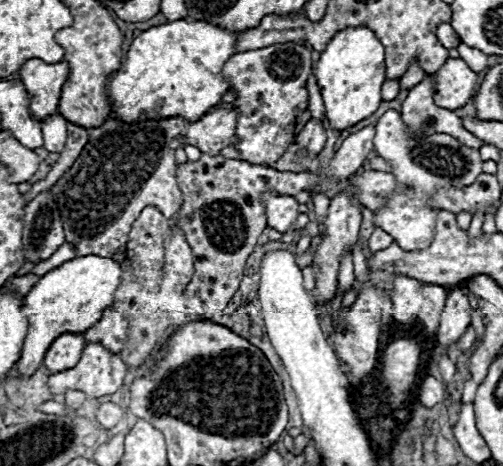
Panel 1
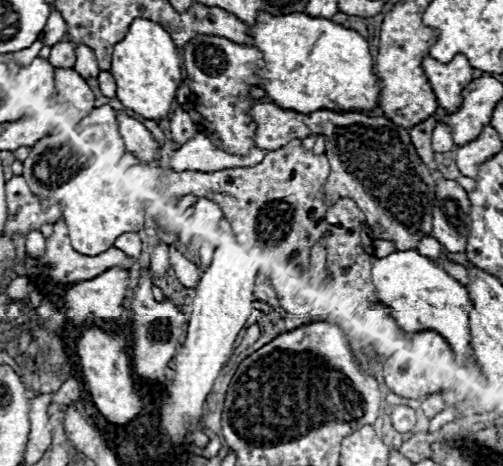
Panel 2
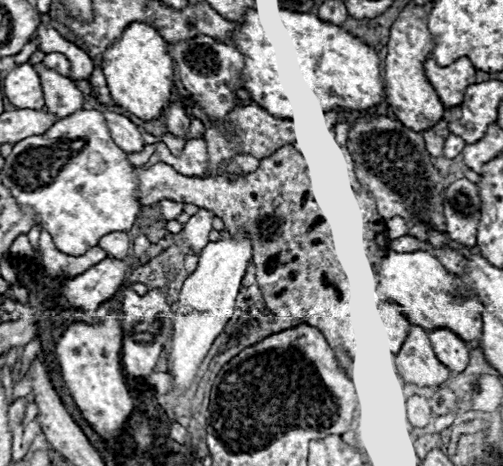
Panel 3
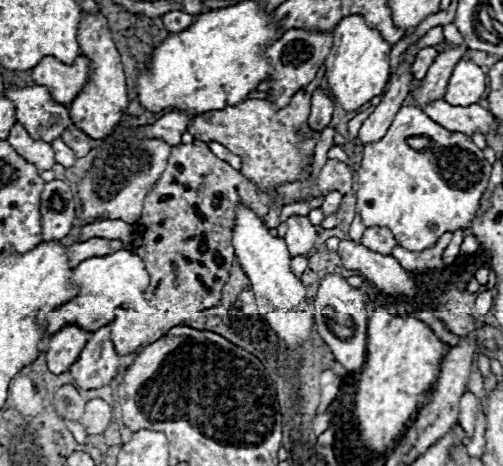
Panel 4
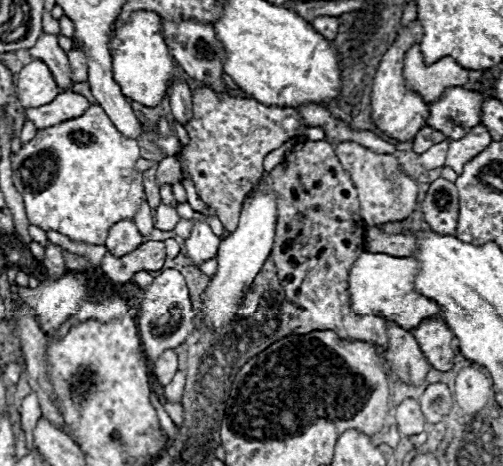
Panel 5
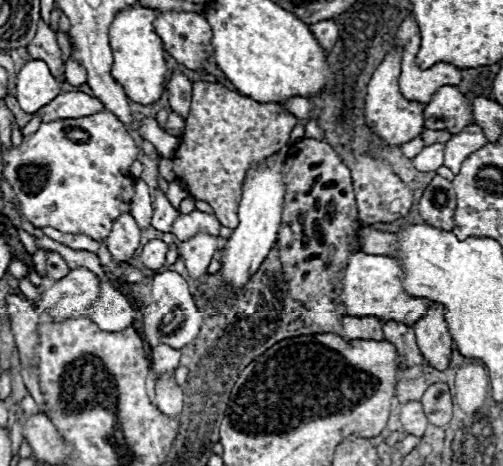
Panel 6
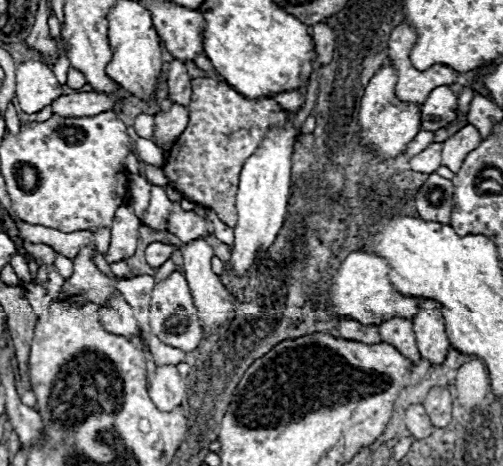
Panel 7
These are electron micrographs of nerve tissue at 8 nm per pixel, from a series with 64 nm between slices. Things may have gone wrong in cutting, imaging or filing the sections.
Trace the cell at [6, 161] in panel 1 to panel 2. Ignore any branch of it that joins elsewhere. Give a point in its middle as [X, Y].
[469, 157]

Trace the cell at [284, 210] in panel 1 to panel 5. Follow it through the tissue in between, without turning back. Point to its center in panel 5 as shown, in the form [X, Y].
[202, 246]

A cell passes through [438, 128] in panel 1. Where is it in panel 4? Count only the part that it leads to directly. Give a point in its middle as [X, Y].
[433, 86]

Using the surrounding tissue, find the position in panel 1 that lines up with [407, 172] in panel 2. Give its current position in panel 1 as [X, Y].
[91, 175]

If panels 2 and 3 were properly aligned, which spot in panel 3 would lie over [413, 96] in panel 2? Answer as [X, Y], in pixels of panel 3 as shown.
[422, 97]

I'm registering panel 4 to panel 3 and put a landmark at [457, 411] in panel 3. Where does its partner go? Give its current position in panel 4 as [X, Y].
[57, 414]

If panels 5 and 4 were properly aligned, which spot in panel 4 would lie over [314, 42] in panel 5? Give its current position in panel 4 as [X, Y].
[188, 42]

